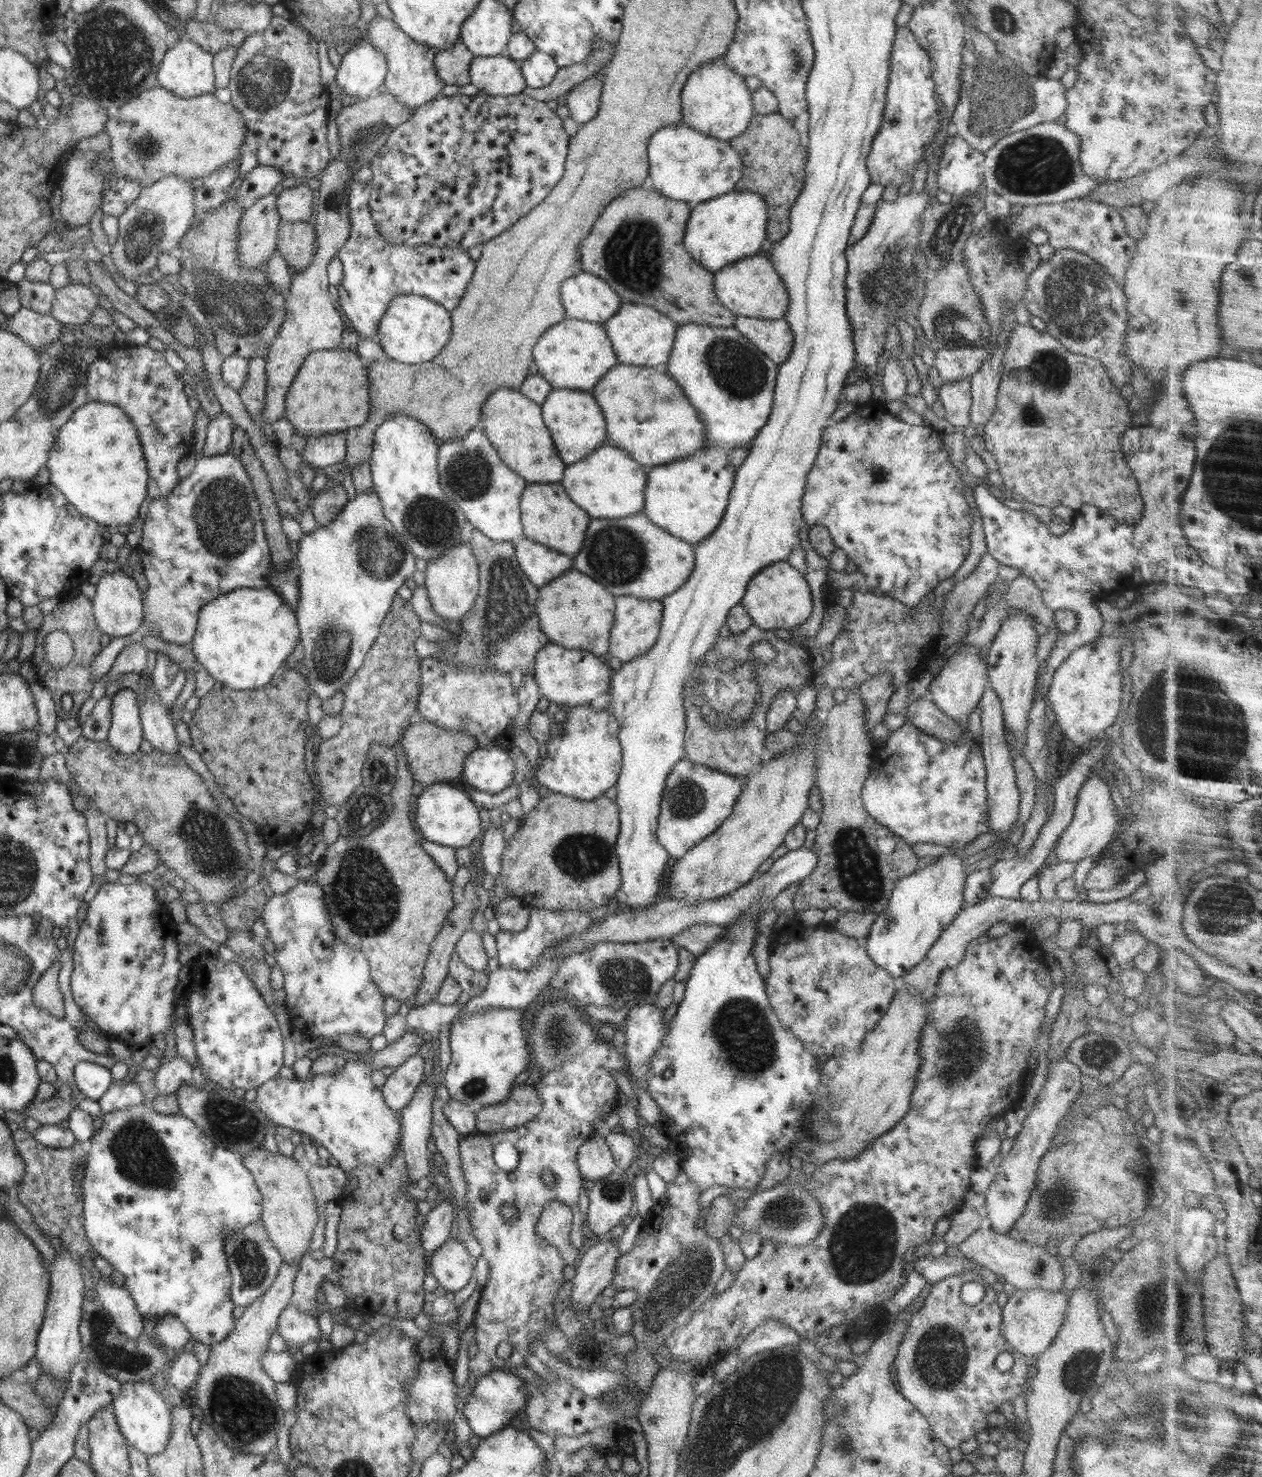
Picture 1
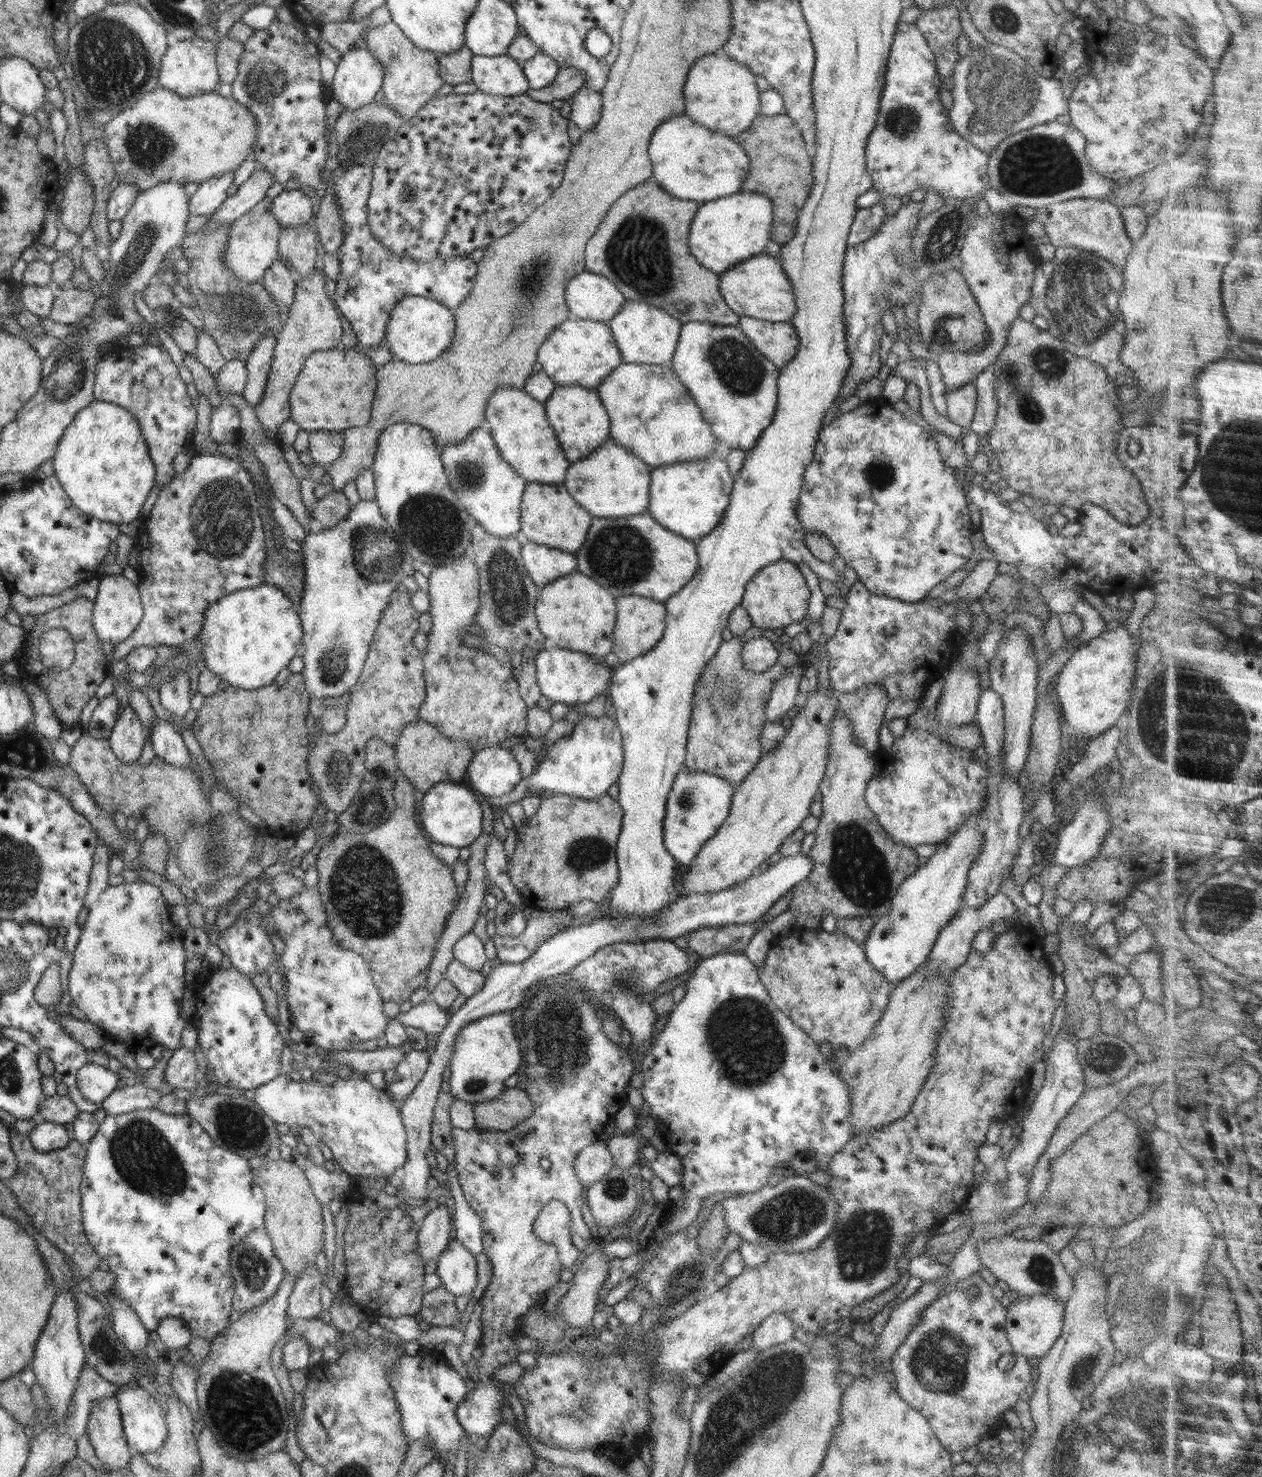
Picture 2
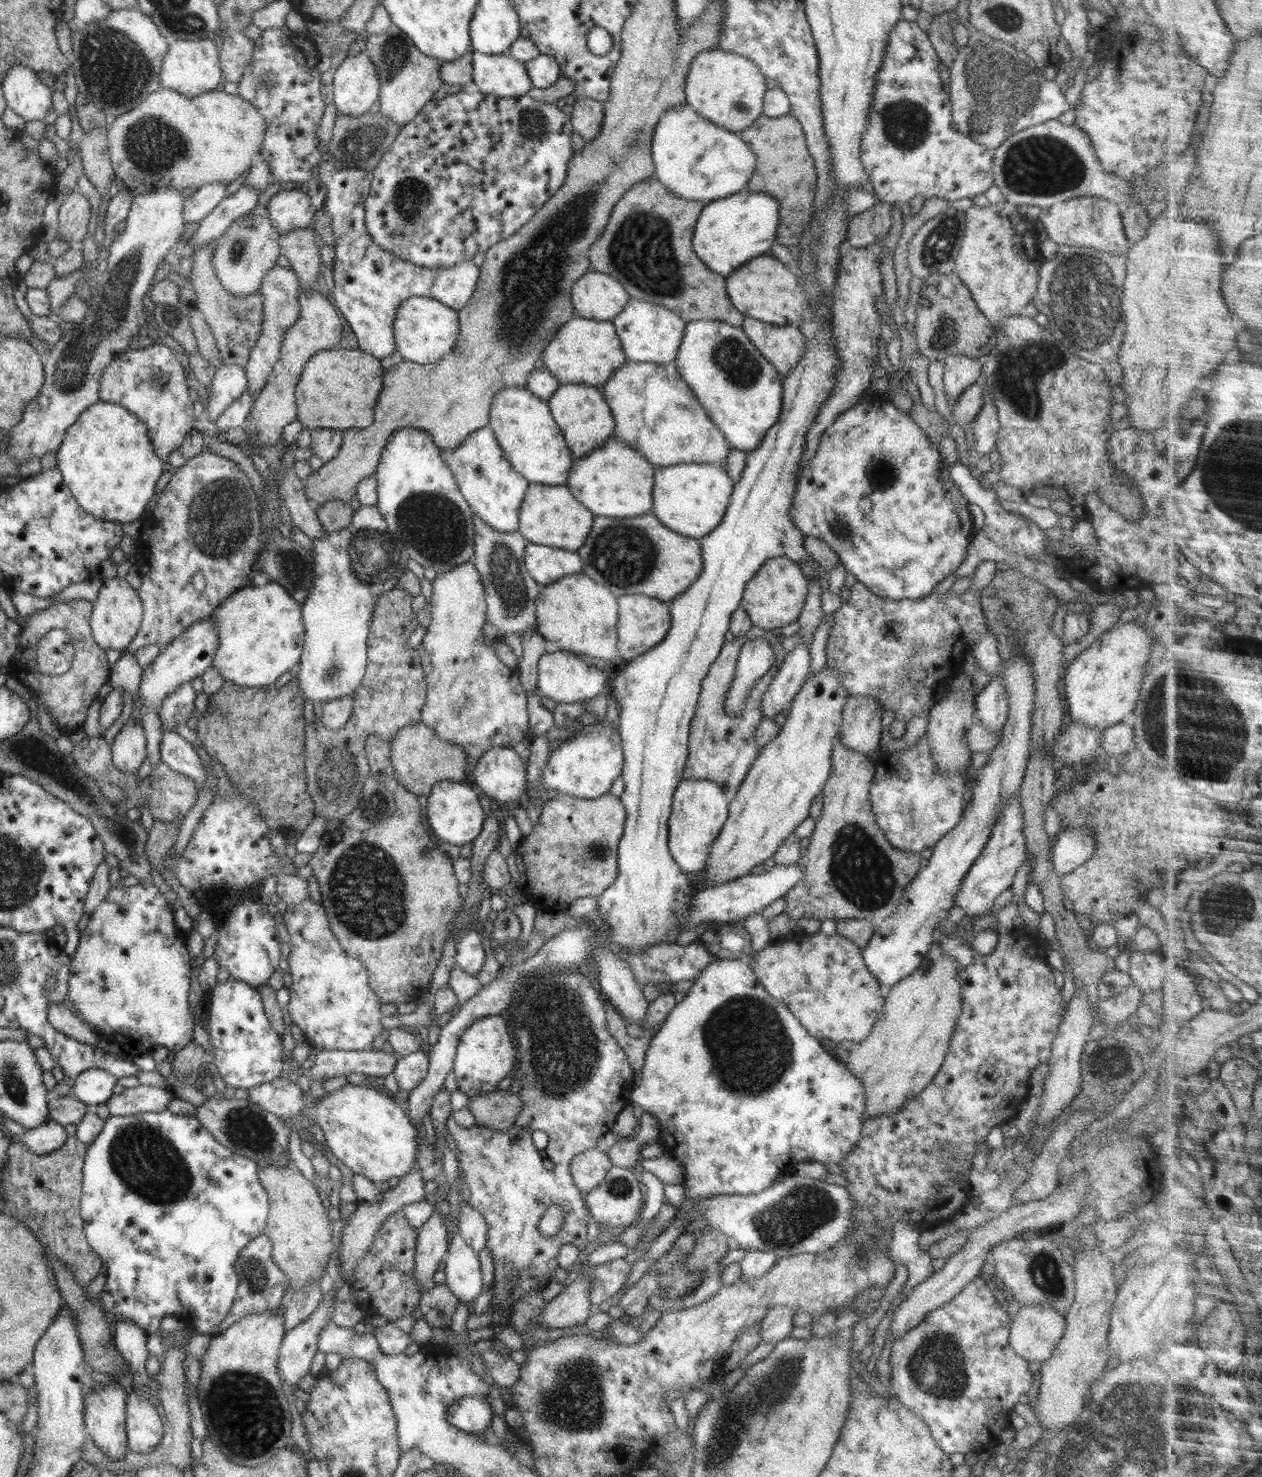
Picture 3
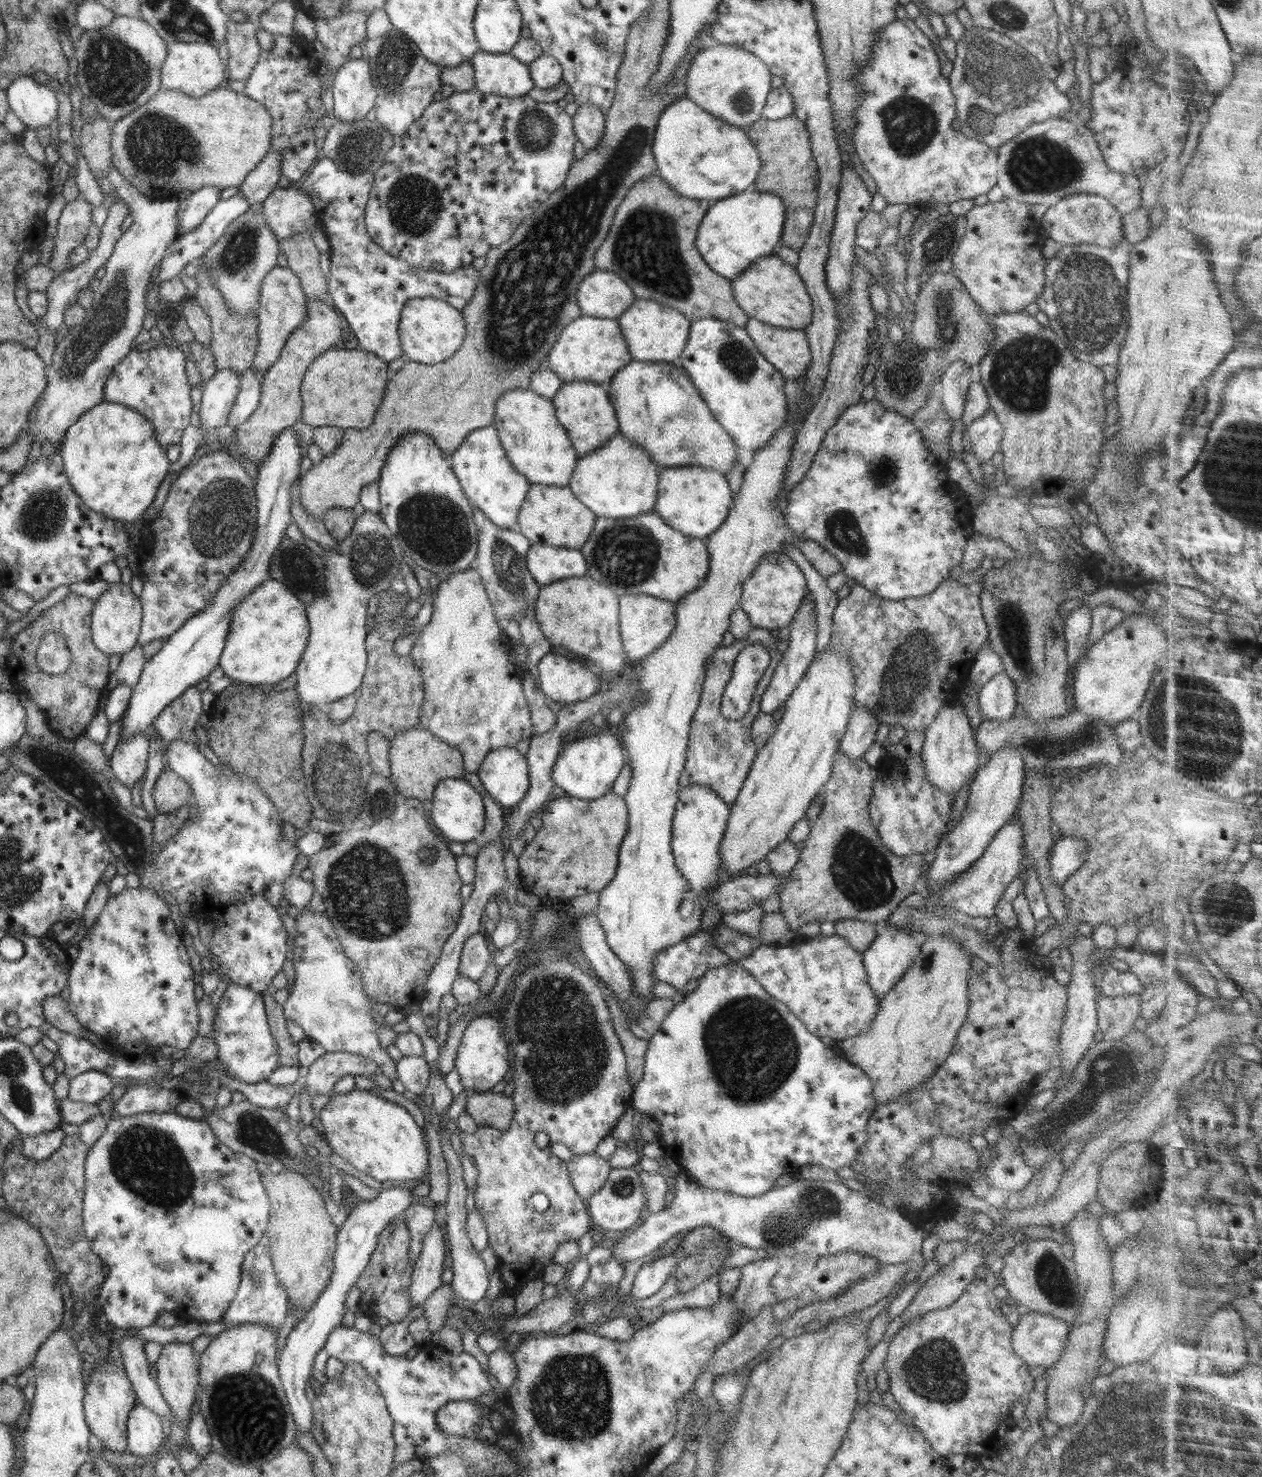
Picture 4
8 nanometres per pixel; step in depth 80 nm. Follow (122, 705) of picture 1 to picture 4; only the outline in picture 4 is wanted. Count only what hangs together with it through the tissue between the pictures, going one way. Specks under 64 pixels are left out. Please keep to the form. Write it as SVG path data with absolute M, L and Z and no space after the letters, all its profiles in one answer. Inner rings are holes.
M148 735L129 736L125 741L118 741L116 750L112 751L109 768L122 785L132 790L145 776L148 754Z

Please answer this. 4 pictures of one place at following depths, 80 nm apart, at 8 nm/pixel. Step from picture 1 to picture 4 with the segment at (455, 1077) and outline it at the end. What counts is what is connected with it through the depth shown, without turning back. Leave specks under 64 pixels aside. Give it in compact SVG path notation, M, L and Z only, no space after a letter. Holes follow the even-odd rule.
M474 1017L458 1043L455 1068L469 1093L485 1093L503 1080L510 1070L510 1046L502 1022L494 1017Z

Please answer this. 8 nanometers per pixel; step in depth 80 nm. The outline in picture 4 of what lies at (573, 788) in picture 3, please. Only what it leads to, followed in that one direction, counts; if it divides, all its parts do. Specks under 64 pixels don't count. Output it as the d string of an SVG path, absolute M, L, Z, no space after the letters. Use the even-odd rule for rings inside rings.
M612 734L588 736L578 742L565 744L552 768L552 781L569 796L586 801L598 800L611 791L625 760L622 741L616 740Z

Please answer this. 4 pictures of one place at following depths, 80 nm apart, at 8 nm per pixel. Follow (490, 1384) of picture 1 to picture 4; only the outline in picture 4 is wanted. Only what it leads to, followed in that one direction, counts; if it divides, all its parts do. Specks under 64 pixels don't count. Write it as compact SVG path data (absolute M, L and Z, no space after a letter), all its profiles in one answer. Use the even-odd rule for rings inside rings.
M450 1401L438 1410L436 1422L447 1435L472 1438L473 1430L478 1428L481 1418L487 1416L487 1412L484 1406L474 1401Z

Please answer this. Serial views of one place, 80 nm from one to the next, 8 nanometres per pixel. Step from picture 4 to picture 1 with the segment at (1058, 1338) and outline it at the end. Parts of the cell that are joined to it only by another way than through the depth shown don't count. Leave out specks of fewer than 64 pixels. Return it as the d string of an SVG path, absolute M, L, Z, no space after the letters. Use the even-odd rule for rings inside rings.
M1016 1290L1002 1308L1003 1337L1022 1355L1039 1356L1052 1344L1064 1324L1068 1294L1046 1290Z

